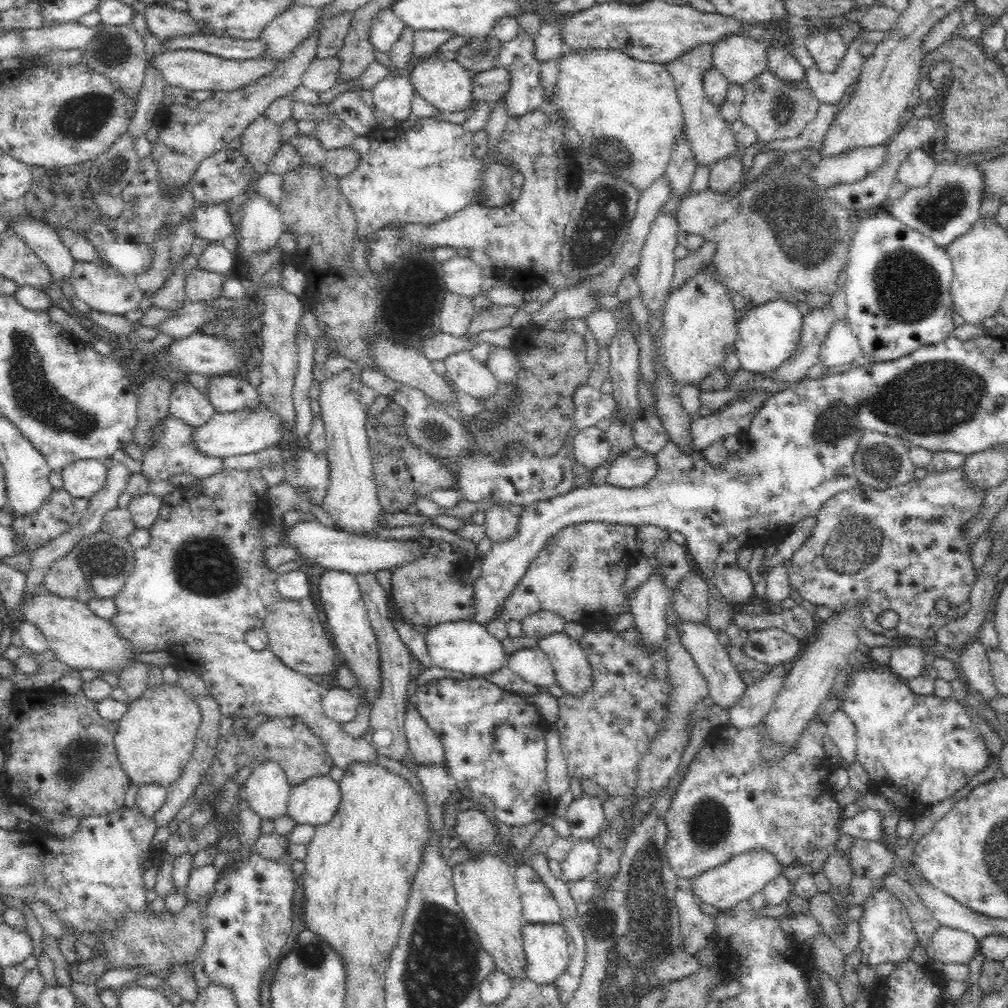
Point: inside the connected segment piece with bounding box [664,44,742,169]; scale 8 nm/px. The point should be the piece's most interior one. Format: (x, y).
(711, 138)

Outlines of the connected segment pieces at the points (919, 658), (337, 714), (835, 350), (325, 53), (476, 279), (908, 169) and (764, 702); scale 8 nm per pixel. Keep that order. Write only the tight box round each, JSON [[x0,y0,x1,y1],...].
[[889,646,925,680],[321,687,359,723],[819,320,860,366],[316,11,353,58],[442,255,482,298],[897,147,936,188],[728,664,789,730]]

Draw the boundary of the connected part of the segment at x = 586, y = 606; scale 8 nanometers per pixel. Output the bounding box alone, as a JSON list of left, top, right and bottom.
[496,521,642,622]

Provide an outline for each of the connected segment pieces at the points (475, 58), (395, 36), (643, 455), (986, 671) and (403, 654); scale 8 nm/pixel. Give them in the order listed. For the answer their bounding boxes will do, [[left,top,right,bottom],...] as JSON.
[[455,37,502,73],[369,6,405,54],[605,446,656,488],[960,638,998,702],[355,572,411,765]]

